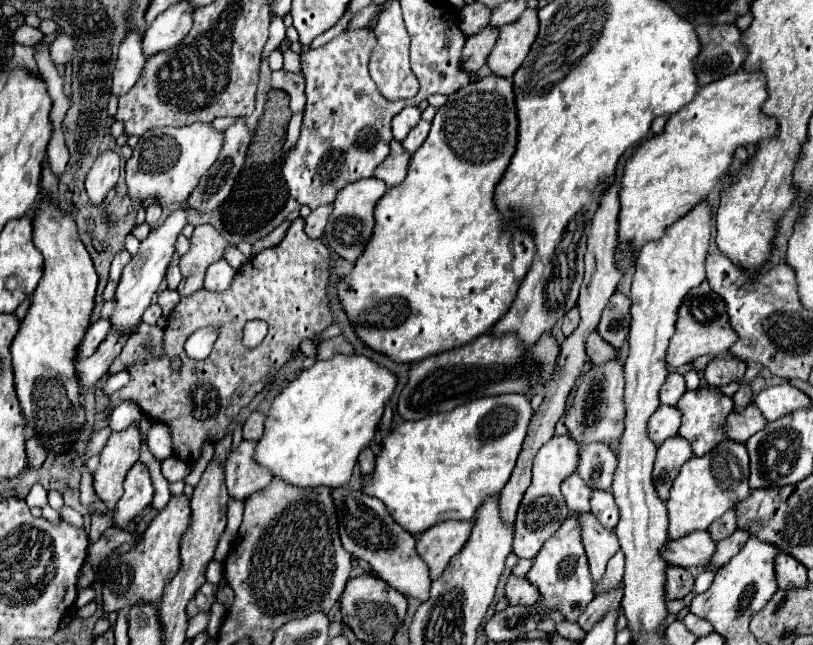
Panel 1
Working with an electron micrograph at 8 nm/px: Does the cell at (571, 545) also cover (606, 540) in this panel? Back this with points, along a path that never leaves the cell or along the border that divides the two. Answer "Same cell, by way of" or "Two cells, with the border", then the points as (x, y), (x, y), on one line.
Two cells, with the border (570, 517), (576, 518), (579, 521), (581, 527), (582, 543), (585, 549), (585, 554), (587, 555), (590, 573), (594, 582)

